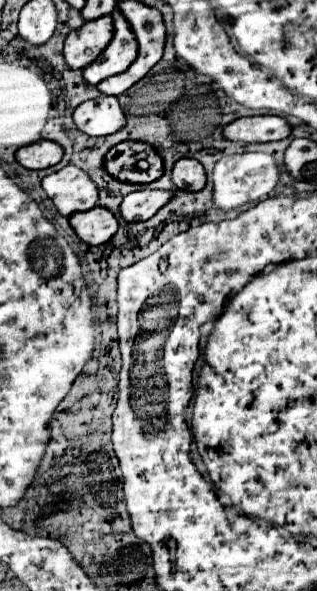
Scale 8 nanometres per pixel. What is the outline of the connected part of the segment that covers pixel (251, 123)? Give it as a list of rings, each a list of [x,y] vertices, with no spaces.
[[[255,115],[241,117],[223,129],[223,135],[231,141],[247,141],[247,143],[265,143],[265,141],[281,141],[291,135],[291,123],[277,115]]]

